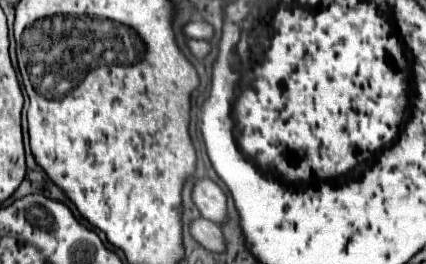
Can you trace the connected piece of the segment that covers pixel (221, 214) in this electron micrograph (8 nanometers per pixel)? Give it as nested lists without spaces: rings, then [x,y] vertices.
[[[208,178],[196,180],[192,188],[192,200],[206,220],[222,224],[226,220],[226,194]]]

